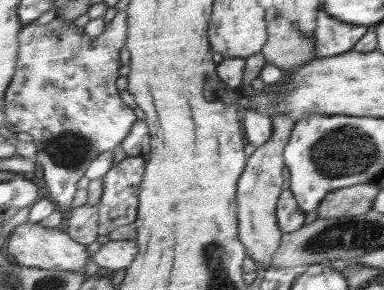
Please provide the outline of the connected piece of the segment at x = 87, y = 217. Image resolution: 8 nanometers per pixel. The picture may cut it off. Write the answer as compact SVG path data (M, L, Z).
M100 204L92 207L92 205L84 205L76 208L69 215L68 234L73 235L74 239L84 245L92 245L98 242L100 229Z

